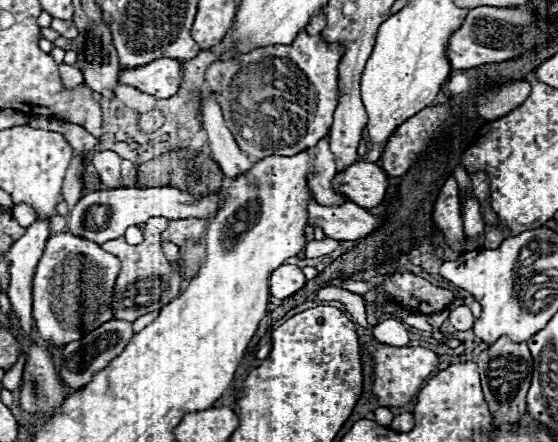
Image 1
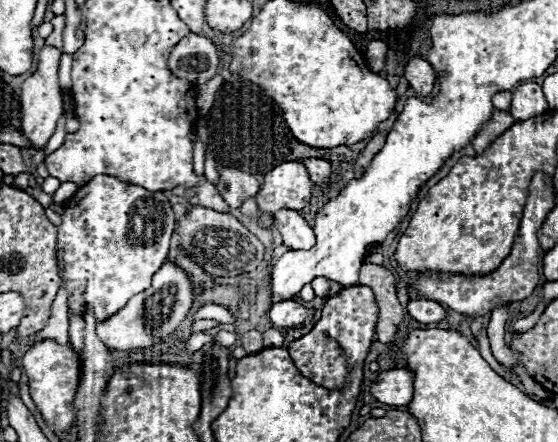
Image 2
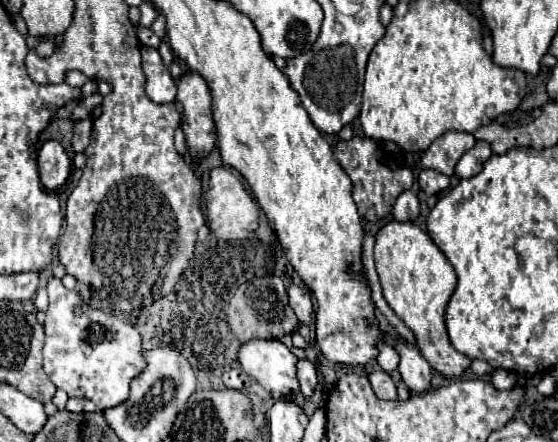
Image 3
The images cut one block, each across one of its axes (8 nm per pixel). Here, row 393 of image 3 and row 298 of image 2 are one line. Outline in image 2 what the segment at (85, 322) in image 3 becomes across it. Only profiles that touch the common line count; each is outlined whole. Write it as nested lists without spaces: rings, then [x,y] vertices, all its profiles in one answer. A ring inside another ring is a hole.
[[[96,176],[79,188],[70,200],[64,202],[56,240],[56,254],[62,250],[64,272],[60,272],[60,278],[68,296],[68,316],[90,310],[98,322],[104,322],[124,308],[128,298],[148,290],[154,272],[166,262],[174,222],[174,210],[164,192],[150,192],[138,184],[120,182],[112,176]]]

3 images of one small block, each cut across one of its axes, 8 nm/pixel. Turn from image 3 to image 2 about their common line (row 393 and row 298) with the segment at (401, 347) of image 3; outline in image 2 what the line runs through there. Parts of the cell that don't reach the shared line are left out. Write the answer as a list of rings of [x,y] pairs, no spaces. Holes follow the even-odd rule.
[[[414,298],[408,302],[408,314],[422,322],[422,324],[430,324],[430,322],[440,322],[446,314],[444,314],[444,308],[434,302],[434,300],[426,300],[426,298]]]

